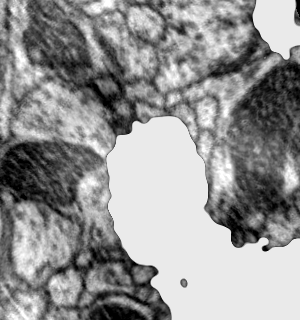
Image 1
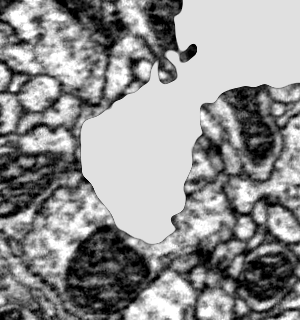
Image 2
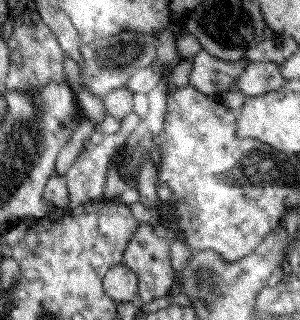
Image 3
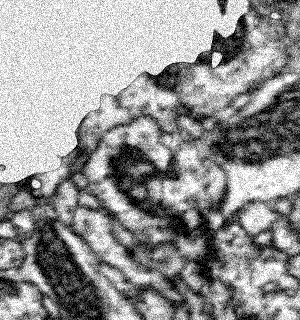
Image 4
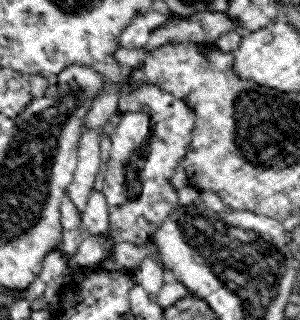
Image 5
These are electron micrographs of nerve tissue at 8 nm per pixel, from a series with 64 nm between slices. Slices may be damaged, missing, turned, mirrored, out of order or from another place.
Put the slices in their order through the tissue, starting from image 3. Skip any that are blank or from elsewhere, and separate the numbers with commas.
3, 1, 2, 5, 4

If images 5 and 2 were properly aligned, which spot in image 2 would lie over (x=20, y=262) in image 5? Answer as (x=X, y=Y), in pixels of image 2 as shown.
(x=140, y=2)

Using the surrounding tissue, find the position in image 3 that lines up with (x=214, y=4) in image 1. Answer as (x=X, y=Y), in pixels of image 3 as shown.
(x=57, y=284)

